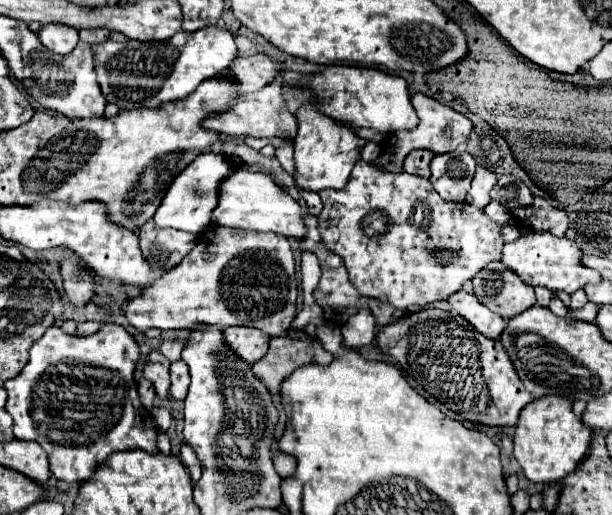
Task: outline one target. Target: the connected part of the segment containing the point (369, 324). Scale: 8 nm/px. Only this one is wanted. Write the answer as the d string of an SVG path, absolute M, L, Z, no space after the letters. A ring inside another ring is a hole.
M360 309L354 317L350 317L350 321L342 327L342 335L344 335L344 347L348 349L356 349L362 345L368 345L374 339L374 317L370 313L370 309Z

